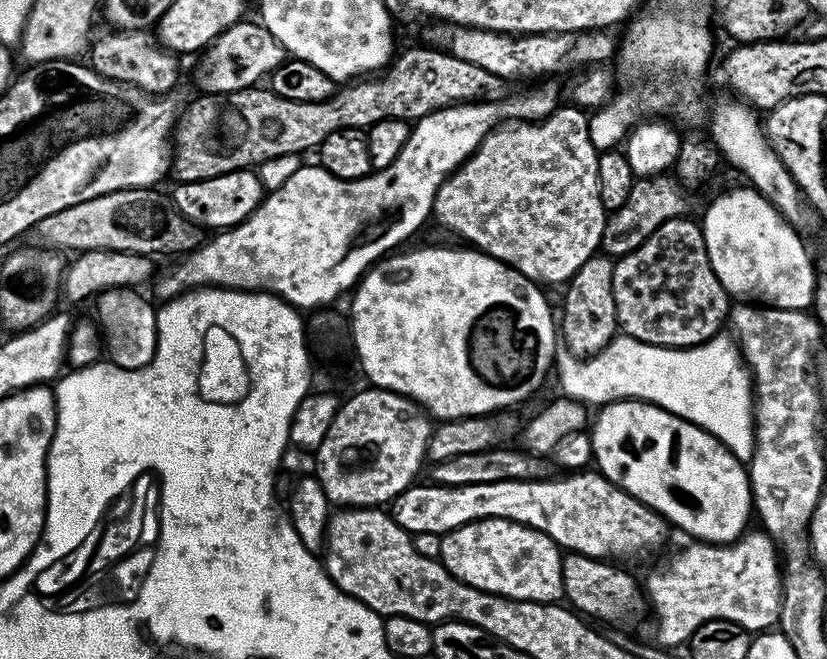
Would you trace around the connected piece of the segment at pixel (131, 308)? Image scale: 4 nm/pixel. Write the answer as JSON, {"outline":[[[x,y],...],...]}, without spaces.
{"outline":[[[131,287],[105,288],[95,297],[97,298],[96,312],[100,315],[98,328],[102,333],[102,344],[106,349],[106,356],[108,352],[107,359],[115,367],[126,370],[144,368],[156,357],[157,309],[152,308],[151,299],[143,300],[136,292],[139,291]]]}

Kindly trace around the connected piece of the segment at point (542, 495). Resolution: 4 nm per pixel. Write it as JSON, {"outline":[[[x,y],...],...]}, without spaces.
{"outline":[[[581,471],[579,474],[568,474],[565,480],[532,480],[533,478],[509,478],[497,480],[495,478],[485,480],[483,484],[467,484],[457,488],[441,488],[441,485],[431,482],[413,483],[402,497],[402,503],[408,507],[409,533],[416,532],[440,532],[439,534],[451,534],[463,524],[473,524],[475,520],[513,520],[516,524],[527,524],[530,528],[536,528],[545,532],[561,549],[572,554],[590,556],[593,560],[605,562],[624,562],[620,560],[632,560],[651,548],[656,548],[664,540],[664,535],[670,531],[670,525],[659,512],[649,508],[635,500],[623,488],[616,487],[605,477],[595,471]]]}

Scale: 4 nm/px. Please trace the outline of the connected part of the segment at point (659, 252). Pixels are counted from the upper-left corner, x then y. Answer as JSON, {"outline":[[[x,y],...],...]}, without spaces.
{"outline":[[[688,219],[667,220],[660,231],[652,233],[635,252],[612,265],[612,289],[619,331],[642,344],[659,344],[662,348],[695,348],[717,335],[729,319],[730,297],[722,286],[719,274],[712,269],[704,229],[697,221],[695,224]]]}

